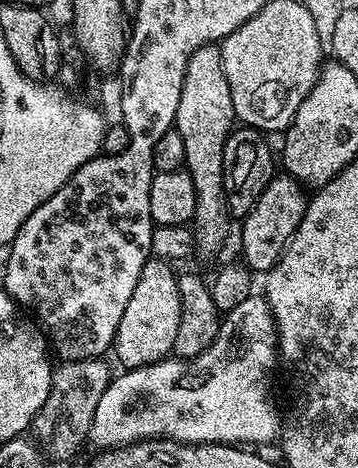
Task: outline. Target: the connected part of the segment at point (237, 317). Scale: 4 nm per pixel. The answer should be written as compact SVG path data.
M252 295L245 299L245 303L237 303L237 307L226 310L225 316L220 320L219 330L213 339L213 343L201 355L190 359L180 359L174 355L161 361L155 361L151 365L142 365L136 369L129 369L112 376L107 385L105 395L101 395L101 403L97 403L97 411L93 415L91 424L90 444L96 445L99 451L110 451L116 447L132 445L135 441L148 439L162 439L164 441L181 441L184 445L237 445L243 447L263 447L270 441L278 442L281 437L281 424L279 425L279 409L271 398L271 373L277 365L277 350L279 348L279 332L275 329L275 320L271 314L271 308L267 305L267 298L263 295Z

